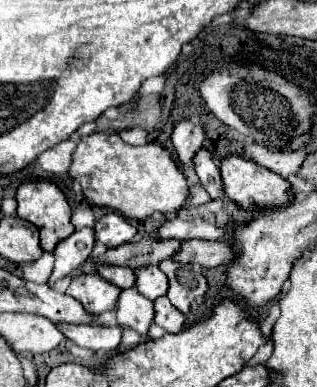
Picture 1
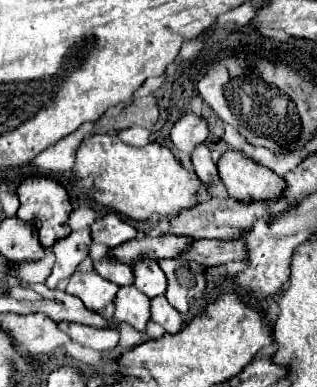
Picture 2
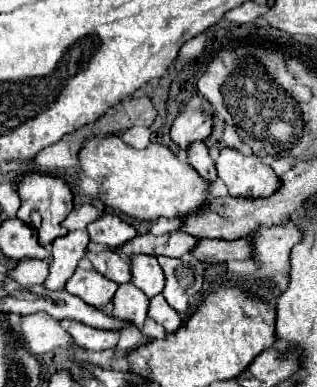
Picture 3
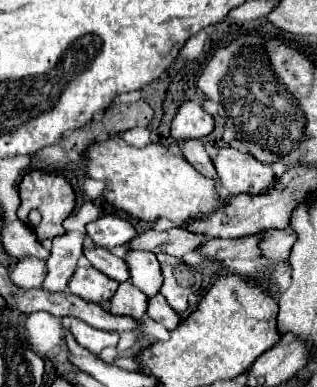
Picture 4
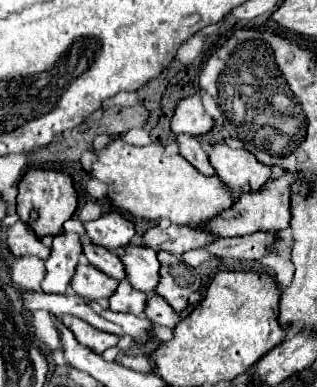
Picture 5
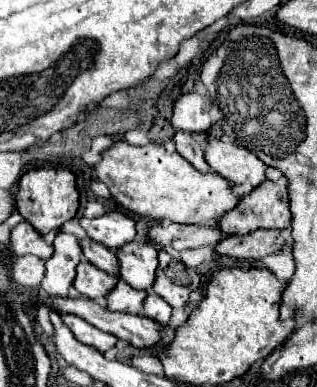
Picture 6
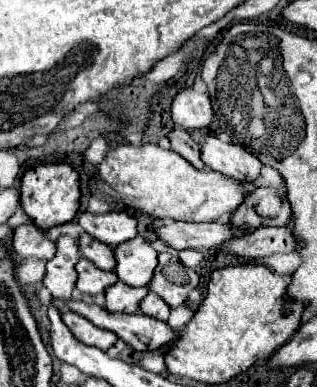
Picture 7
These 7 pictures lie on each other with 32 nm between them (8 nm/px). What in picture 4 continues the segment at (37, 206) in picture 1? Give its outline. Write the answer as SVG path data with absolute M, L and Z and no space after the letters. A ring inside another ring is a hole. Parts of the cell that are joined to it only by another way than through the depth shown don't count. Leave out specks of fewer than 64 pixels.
M32 170L28 172L22 182L18 184L18 192L20 192L20 208L18 208L18 218L22 218L24 222L28 222L28 214L30 210L38 210L42 214L42 222L40 226L36 226L36 234L38 240L52 240L56 236L62 236L66 230L62 226L62 222L66 220L66 216L74 210L74 190L68 184L66 178L52 174L52 172L40 172L40 170Z

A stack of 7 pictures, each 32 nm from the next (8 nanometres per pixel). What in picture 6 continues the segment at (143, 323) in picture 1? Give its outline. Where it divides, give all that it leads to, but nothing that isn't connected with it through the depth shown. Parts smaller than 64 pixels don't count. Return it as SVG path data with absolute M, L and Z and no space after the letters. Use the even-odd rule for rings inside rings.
M124 280L116 284L116 288L108 294L108 308L116 312L130 312L130 314L142 314L144 310L146 292L136 290L128 286Z

